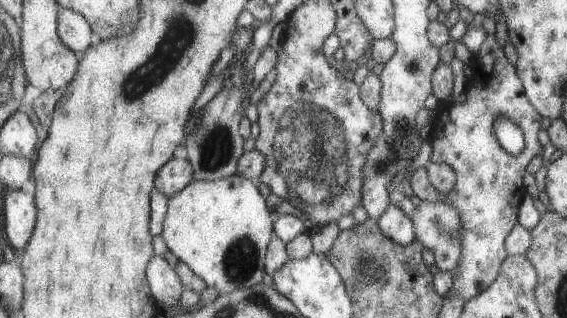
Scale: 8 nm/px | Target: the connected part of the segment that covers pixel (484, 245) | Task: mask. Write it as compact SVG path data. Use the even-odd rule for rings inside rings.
M487 33L481 52L472 57L475 64L482 66L483 72L467 80L467 100L458 106L445 104L437 120L432 121L431 131L425 132L432 144L430 162L445 163L455 173L453 189L447 194L437 193L431 186L427 168L424 167L415 171L410 179L412 190L419 199L455 204L463 216L463 256L454 276L455 288L447 294L445 300L459 292L469 301L498 280L501 268L508 258L505 242L519 222L519 207L527 193L523 182L525 172L533 158L545 154L546 146L539 140L543 126L542 114L527 98L516 66L507 60L503 46L501 48L501 44L497 43L494 34ZM497 118L507 118L525 132L527 148L523 154L511 155L501 146L495 130Z

